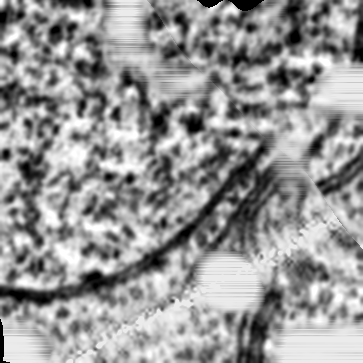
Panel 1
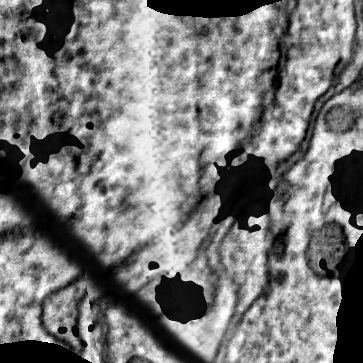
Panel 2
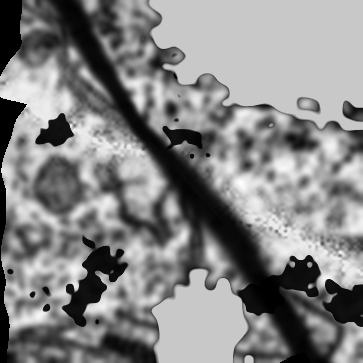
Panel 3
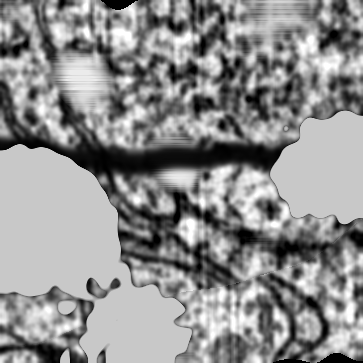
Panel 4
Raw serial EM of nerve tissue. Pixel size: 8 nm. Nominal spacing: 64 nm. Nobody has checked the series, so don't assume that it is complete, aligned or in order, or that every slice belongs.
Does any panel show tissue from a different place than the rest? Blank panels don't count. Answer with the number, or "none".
none

